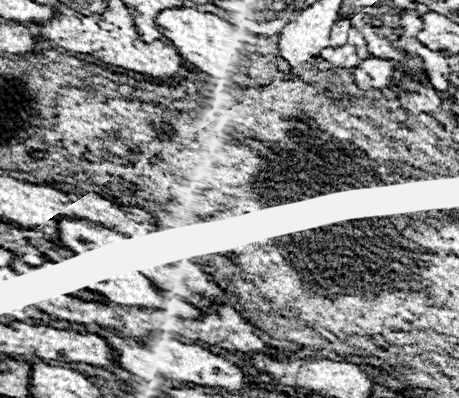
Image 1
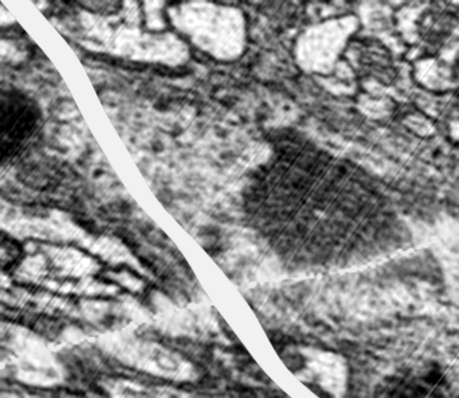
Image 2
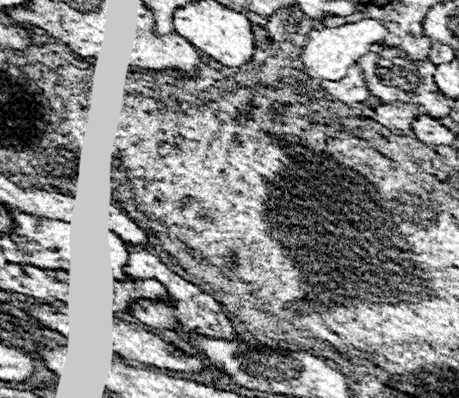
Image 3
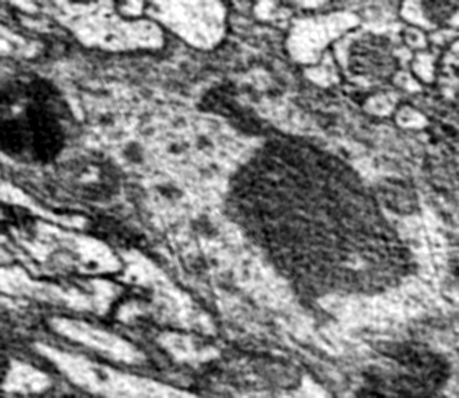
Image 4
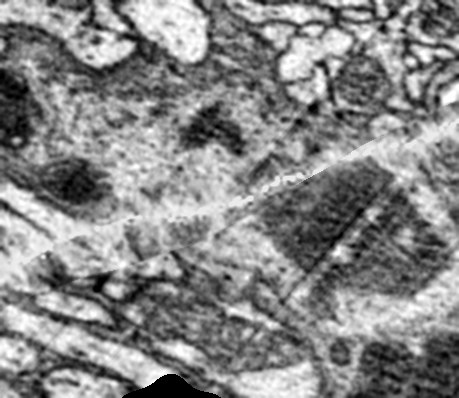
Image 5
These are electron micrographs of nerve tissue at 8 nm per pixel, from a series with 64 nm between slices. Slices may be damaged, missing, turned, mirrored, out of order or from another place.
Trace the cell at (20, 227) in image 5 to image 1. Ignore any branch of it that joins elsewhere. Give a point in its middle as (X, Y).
(117, 282)

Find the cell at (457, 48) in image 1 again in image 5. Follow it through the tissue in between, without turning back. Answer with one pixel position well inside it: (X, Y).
(416, 81)

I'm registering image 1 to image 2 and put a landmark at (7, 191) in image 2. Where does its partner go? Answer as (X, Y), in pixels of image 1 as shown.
(12, 172)

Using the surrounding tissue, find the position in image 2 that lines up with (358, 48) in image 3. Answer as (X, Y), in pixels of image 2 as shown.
(343, 44)

